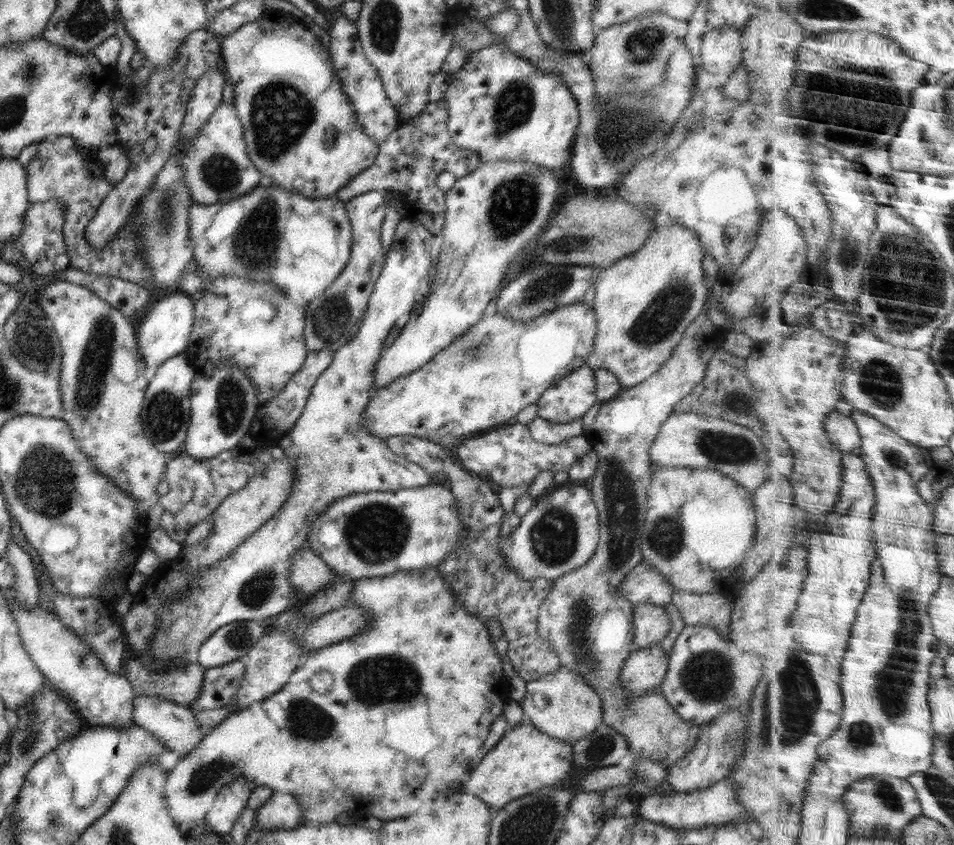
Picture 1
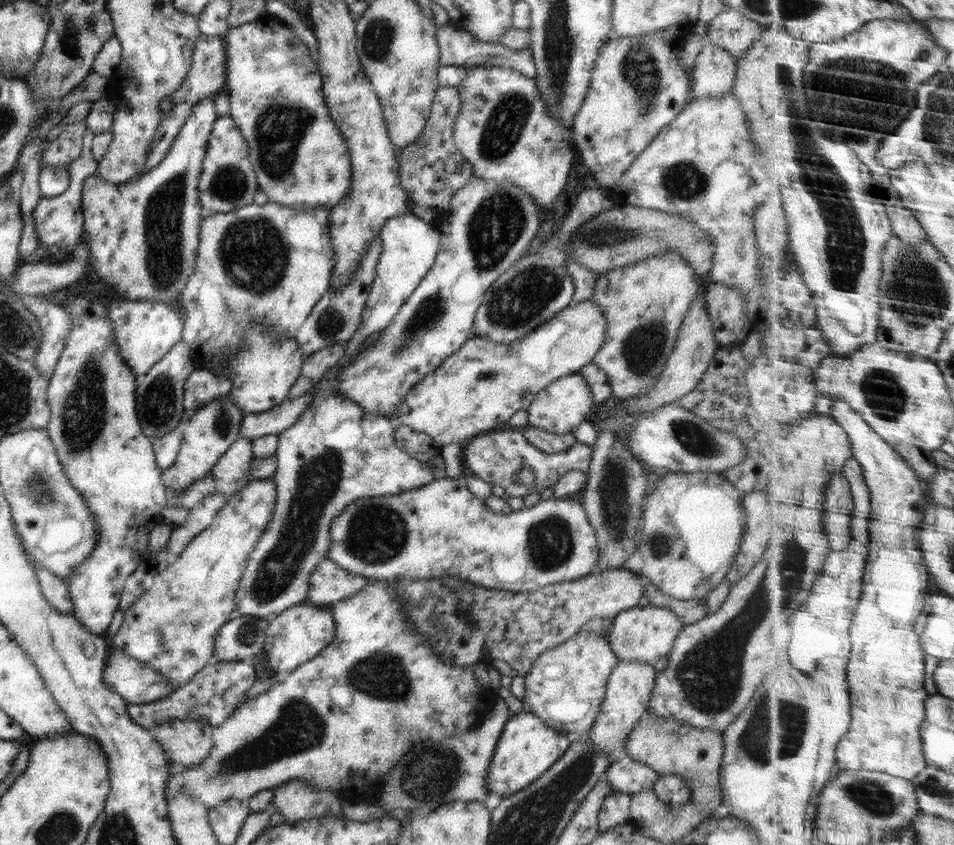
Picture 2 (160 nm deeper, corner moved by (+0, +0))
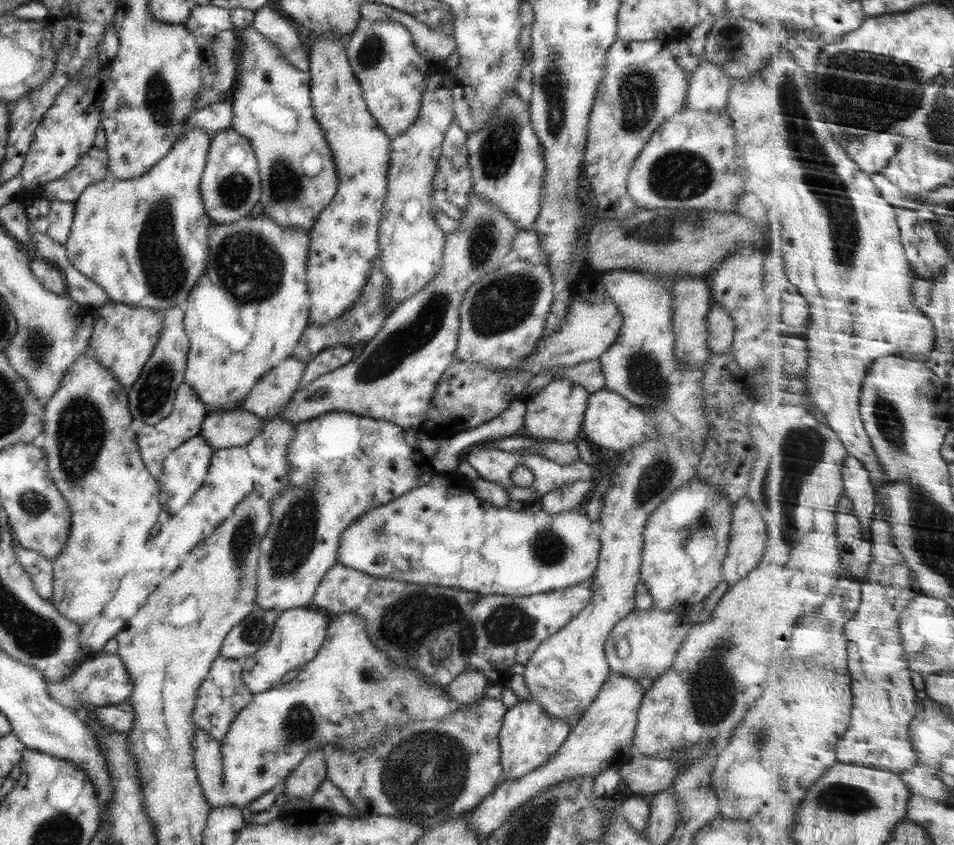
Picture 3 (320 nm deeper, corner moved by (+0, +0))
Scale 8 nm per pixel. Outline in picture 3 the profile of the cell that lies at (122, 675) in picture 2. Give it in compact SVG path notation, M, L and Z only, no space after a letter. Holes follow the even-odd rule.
M100 652L99 654L89 655L63 681L59 683L47 681L47 687L52 699L76 712L82 703L88 703L88 705L94 705L94 707L104 707L130 702L133 680L131 680L127 668L117 654Z

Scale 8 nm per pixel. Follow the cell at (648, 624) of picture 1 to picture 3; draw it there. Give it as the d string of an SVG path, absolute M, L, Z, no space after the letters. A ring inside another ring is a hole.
M655 607L632 610L616 623L605 642L610 674L623 674L636 679L650 678L655 681L672 666L690 627L688 617L682 614L664 612Z

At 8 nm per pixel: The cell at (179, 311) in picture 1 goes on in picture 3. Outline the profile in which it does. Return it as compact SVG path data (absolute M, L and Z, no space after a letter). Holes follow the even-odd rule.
M113 300L93 309L93 314L93 329L89 338L93 356L104 368L113 373L113 377L120 384L128 389L140 376L142 368L160 338L163 318L160 319L152 308L132 307Z

